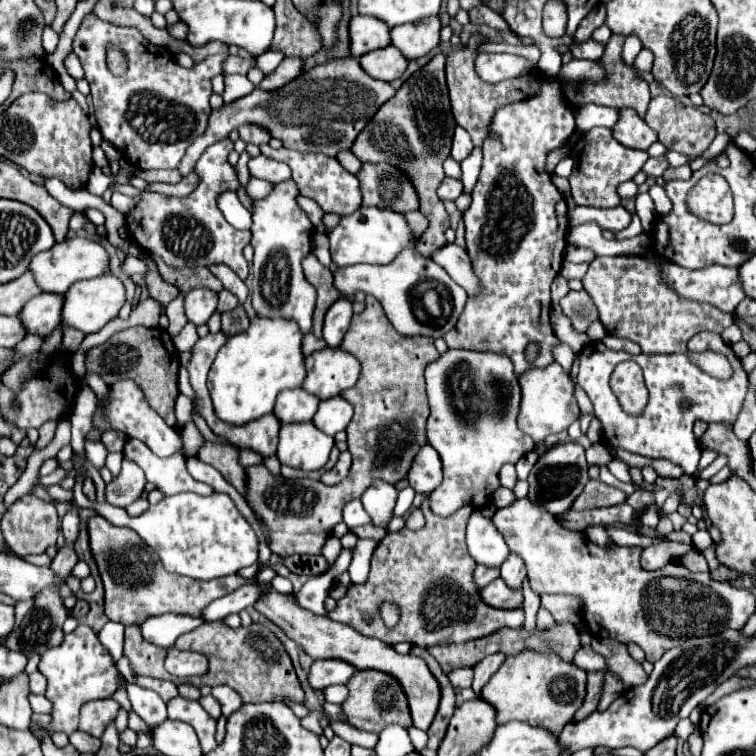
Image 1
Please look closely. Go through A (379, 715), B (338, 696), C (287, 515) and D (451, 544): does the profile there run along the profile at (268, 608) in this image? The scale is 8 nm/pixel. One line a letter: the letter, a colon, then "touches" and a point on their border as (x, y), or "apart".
A: touches (400, 685)
B: apart
C: apart
D: touches (359, 632)

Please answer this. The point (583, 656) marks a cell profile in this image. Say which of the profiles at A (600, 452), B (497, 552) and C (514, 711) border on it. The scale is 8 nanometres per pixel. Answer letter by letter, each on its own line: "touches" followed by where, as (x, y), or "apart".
A: apart
B: apart
C: touches (579, 667)

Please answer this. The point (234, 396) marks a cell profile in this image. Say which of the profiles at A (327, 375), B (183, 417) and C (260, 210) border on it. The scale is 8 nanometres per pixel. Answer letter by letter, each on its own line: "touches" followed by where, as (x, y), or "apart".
A: touches (305, 370)
B: apart
C: touches (282, 318)

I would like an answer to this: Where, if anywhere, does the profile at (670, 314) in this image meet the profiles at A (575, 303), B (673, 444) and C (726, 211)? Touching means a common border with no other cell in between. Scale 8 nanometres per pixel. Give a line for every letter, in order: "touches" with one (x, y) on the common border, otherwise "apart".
A: touches (592, 301)
B: touches (686, 345)
C: apart

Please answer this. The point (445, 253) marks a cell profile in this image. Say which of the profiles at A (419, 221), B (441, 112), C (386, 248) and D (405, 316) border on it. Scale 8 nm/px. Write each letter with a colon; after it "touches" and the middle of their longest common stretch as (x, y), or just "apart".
A: apart
B: touches (437, 249)
C: apart
D: touches (449, 276)

